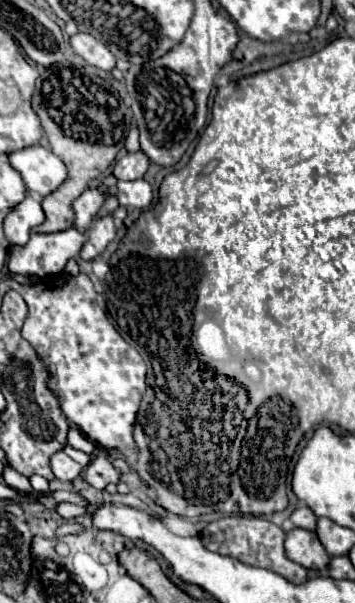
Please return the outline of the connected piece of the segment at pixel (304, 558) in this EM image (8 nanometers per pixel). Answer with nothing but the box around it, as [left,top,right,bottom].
[285,528,329,570]

